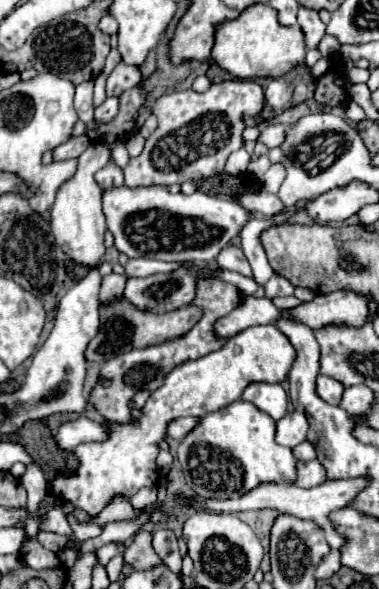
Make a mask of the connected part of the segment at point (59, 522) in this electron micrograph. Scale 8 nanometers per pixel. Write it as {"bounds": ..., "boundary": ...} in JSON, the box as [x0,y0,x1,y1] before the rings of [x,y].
{"bounds":[40,509,74,537],"boundary":[[[52,509],[52,513],[48,513],[48,521],[44,521],[44,525],[40,525],[40,529],[44,531],[52,531],[52,533],[58,533],[58,535],[64,535],[64,537],[74,537],[74,531],[66,519],[66,515],[58,509]]]}

